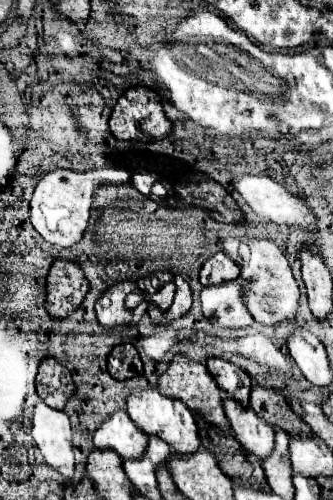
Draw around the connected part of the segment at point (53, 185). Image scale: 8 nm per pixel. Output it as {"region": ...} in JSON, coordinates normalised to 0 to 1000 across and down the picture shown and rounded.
{"region":[[[300,336],[270,344],[216,344],[216,340],[144,344],[114,364],[102,392],[90,400],[90,444],[138,484],[192,492],[192,496],[222,492],[228,484],[240,484],[264,452],[282,380],[306,368],[366,368],[384,360],[390,360],[390,348],[354,336]]]}

